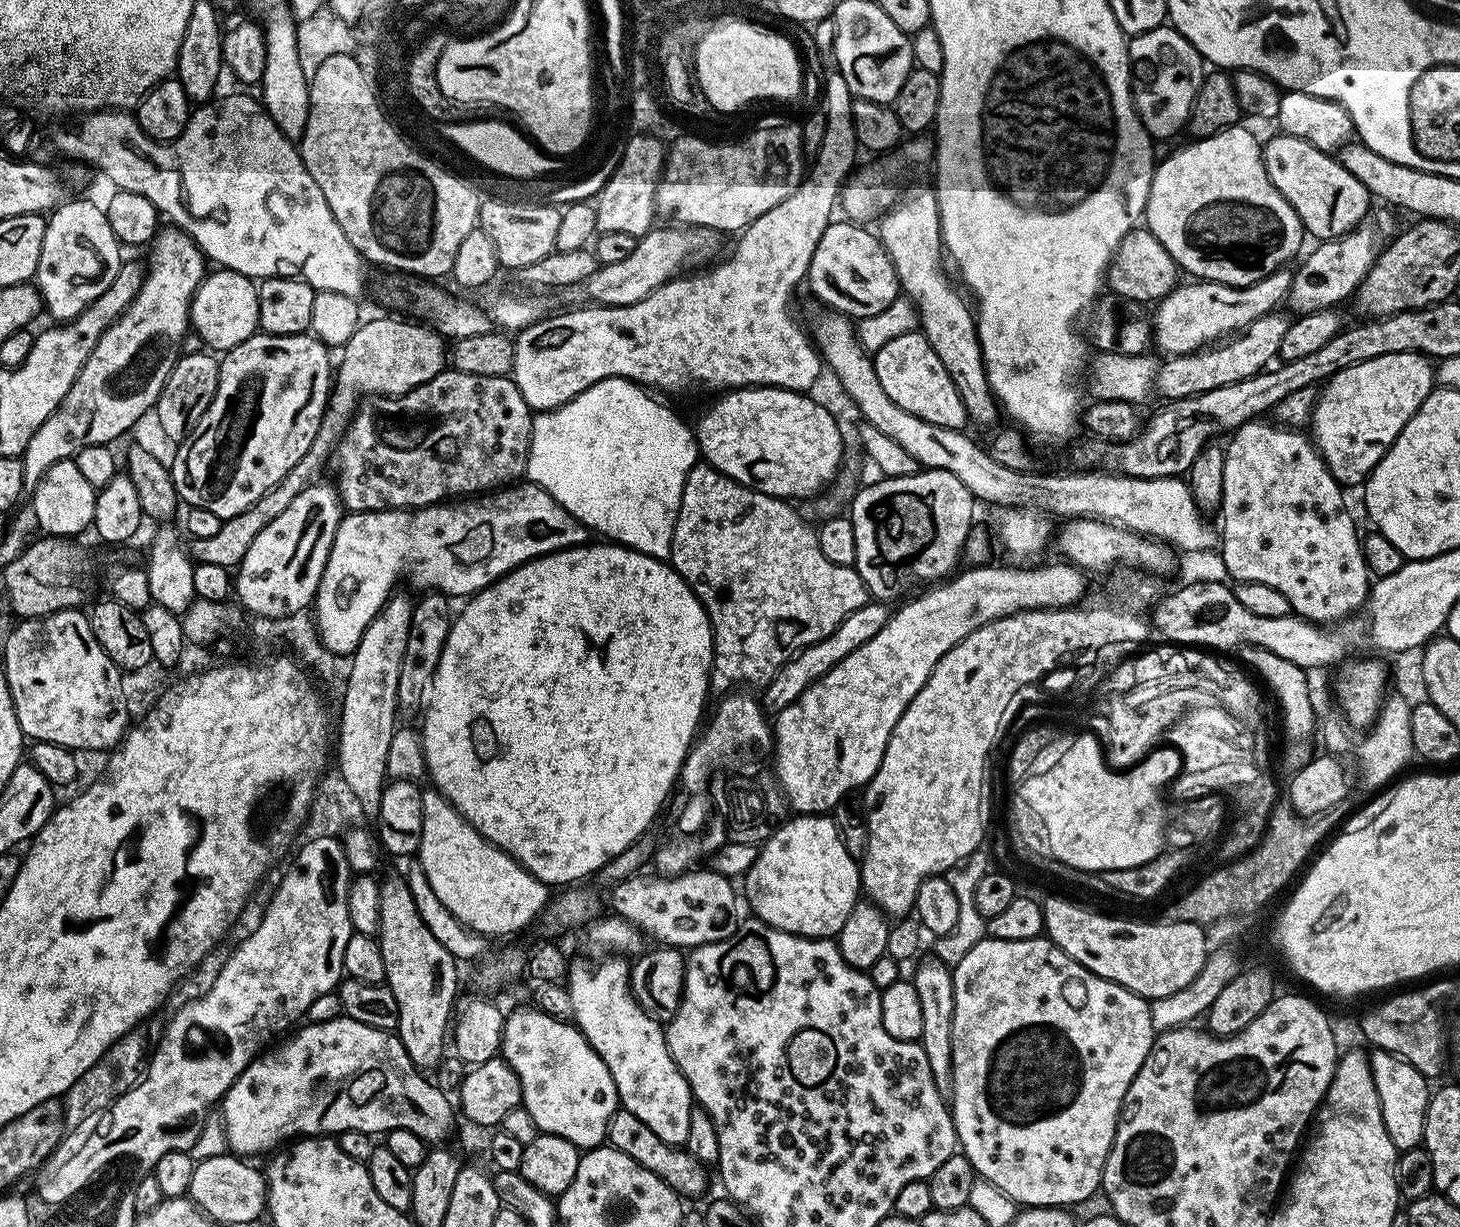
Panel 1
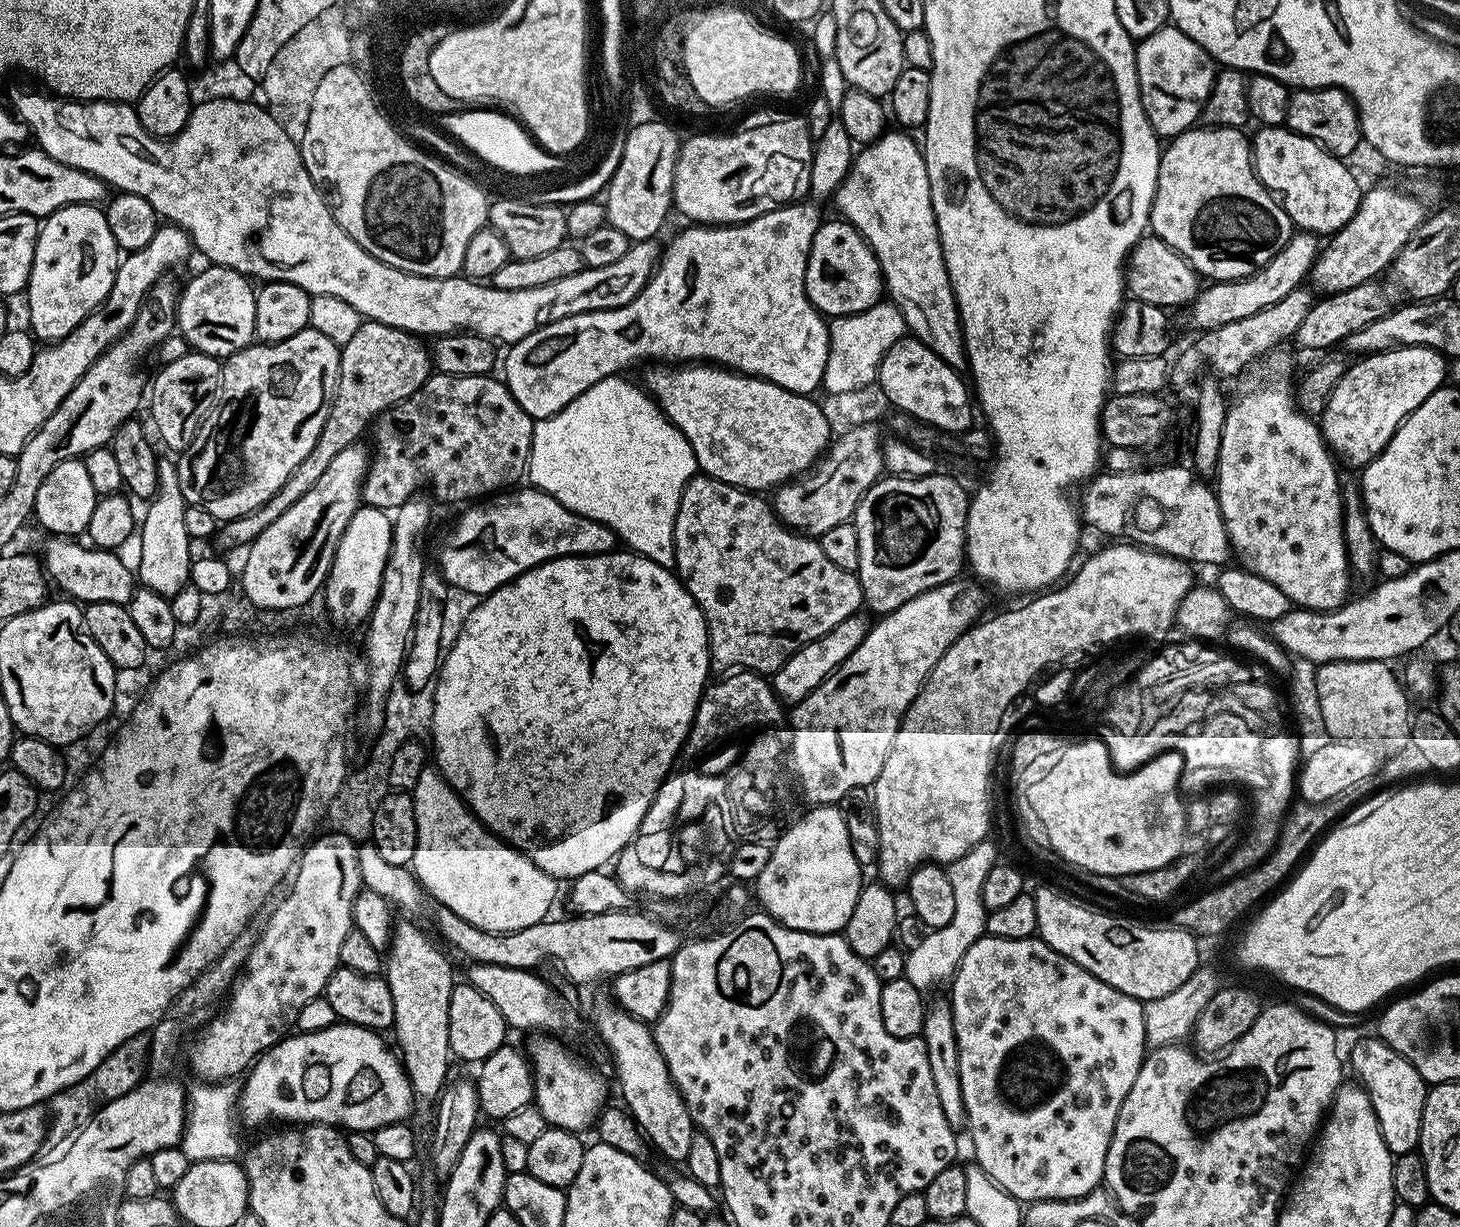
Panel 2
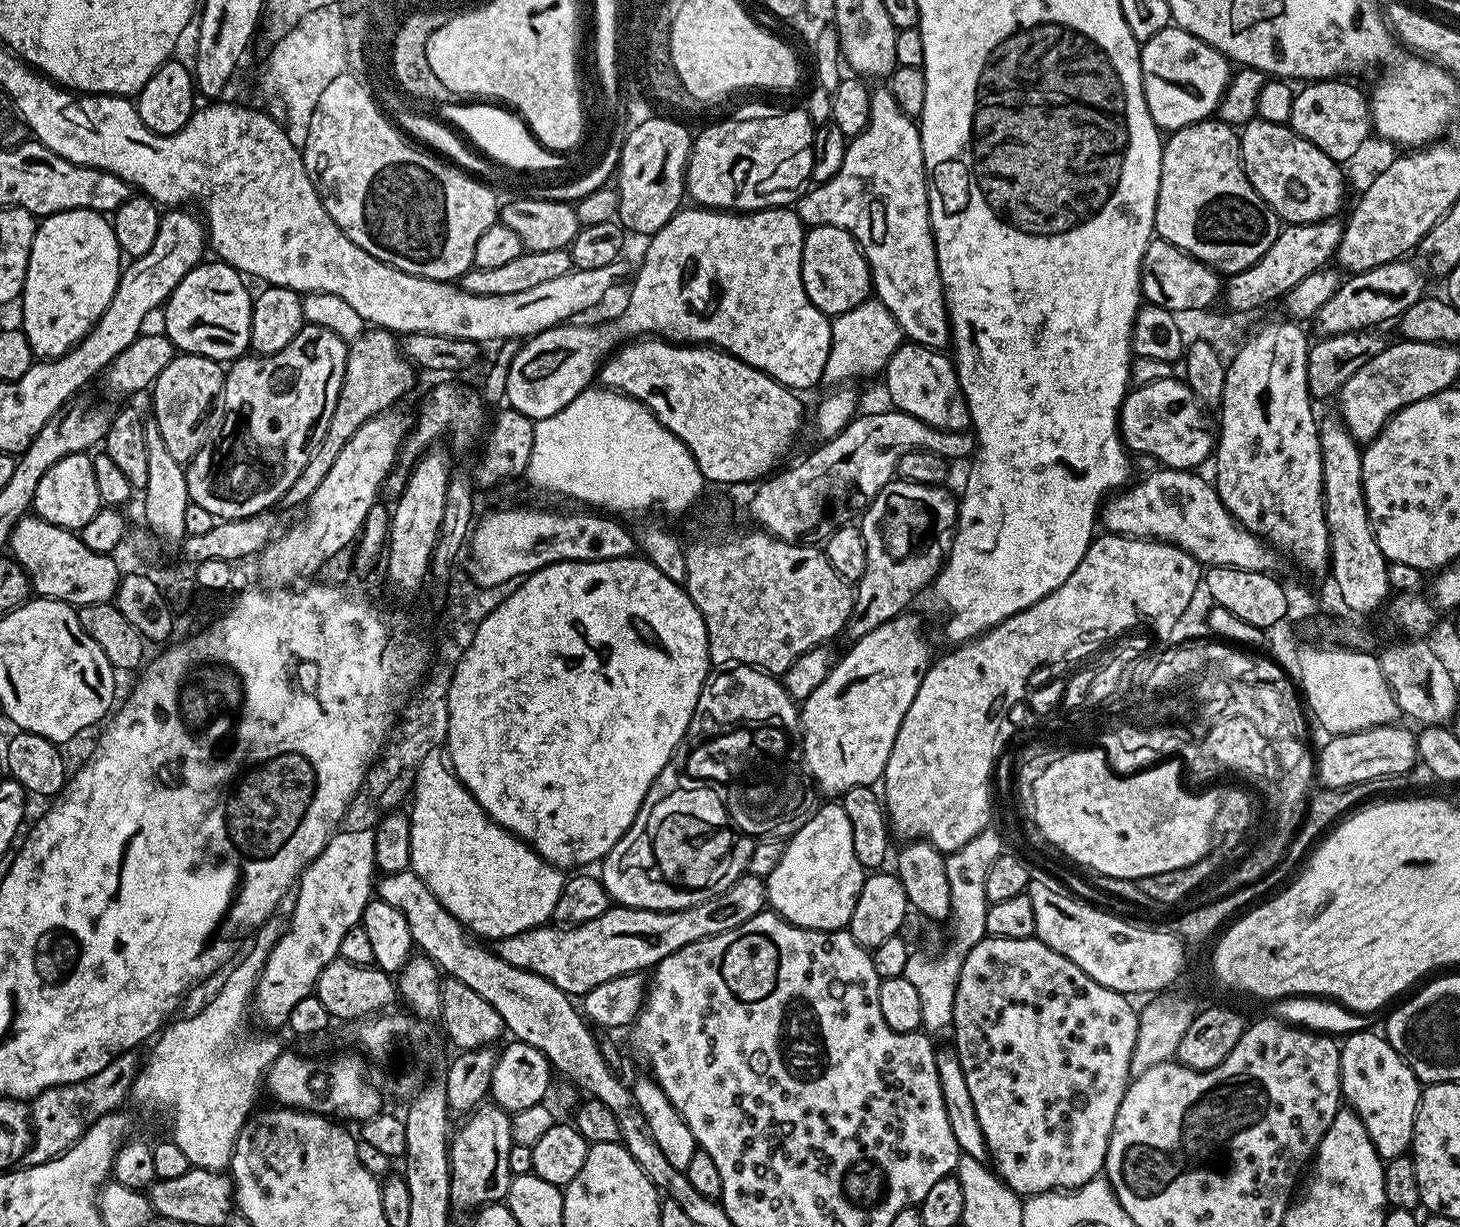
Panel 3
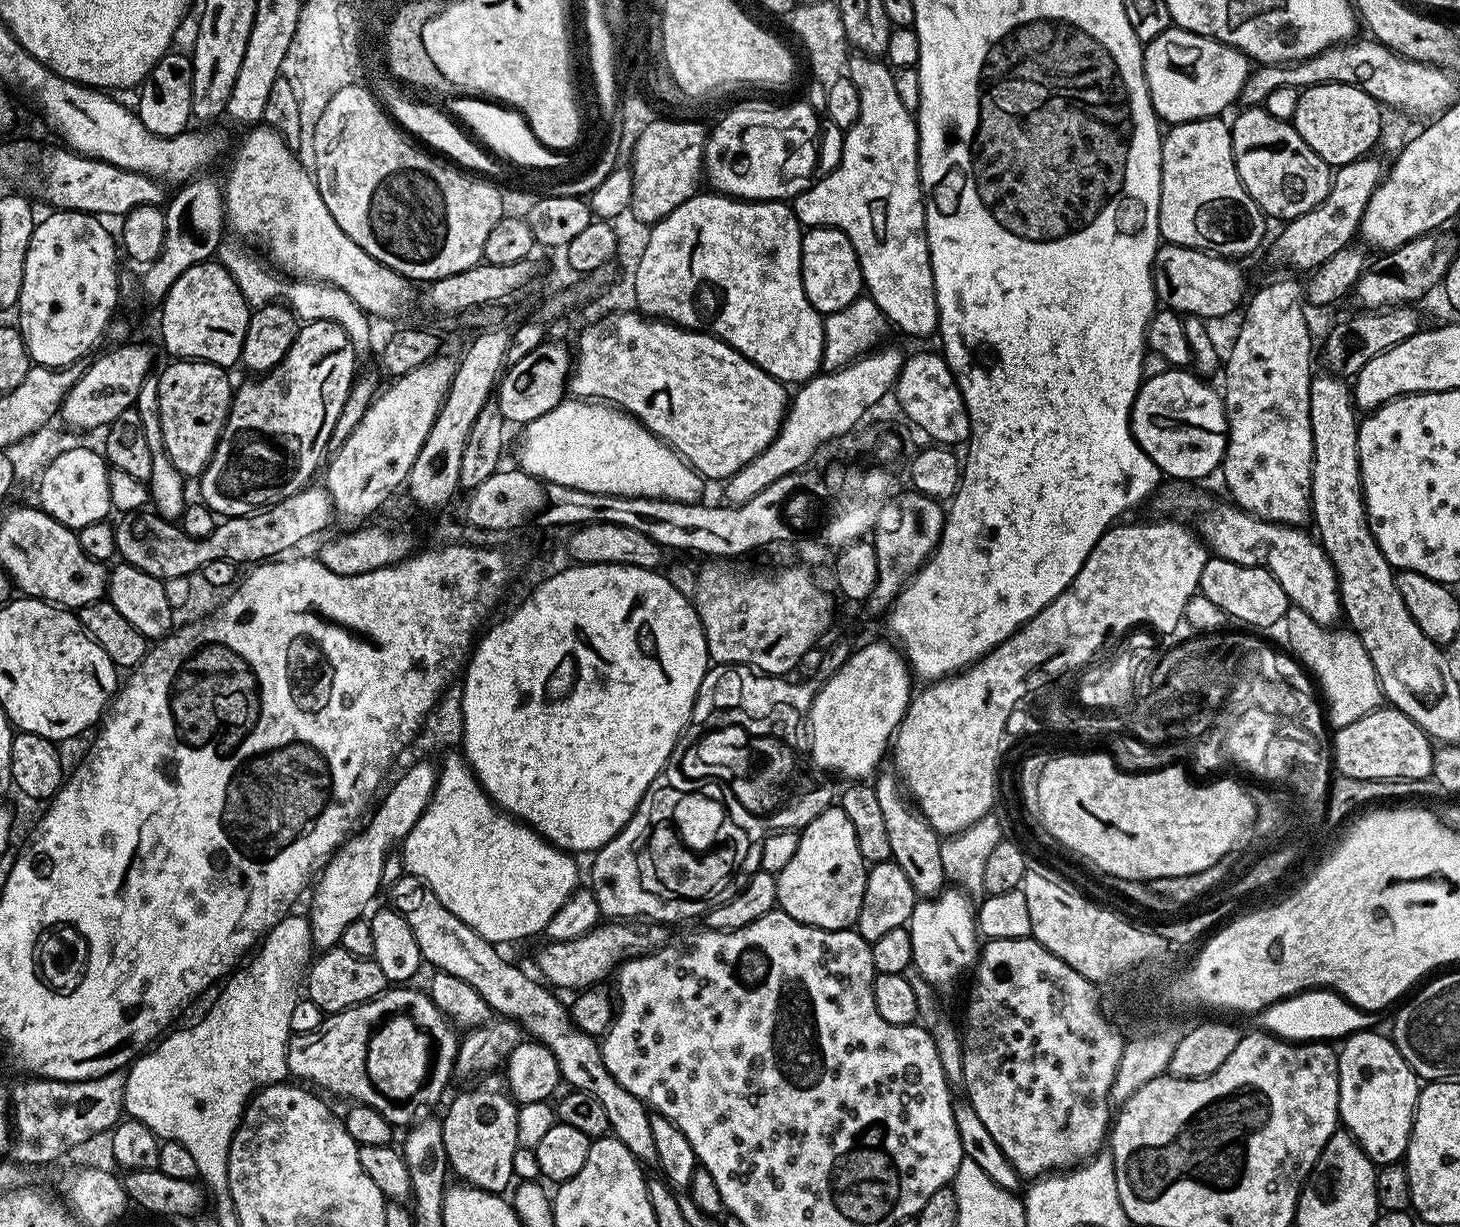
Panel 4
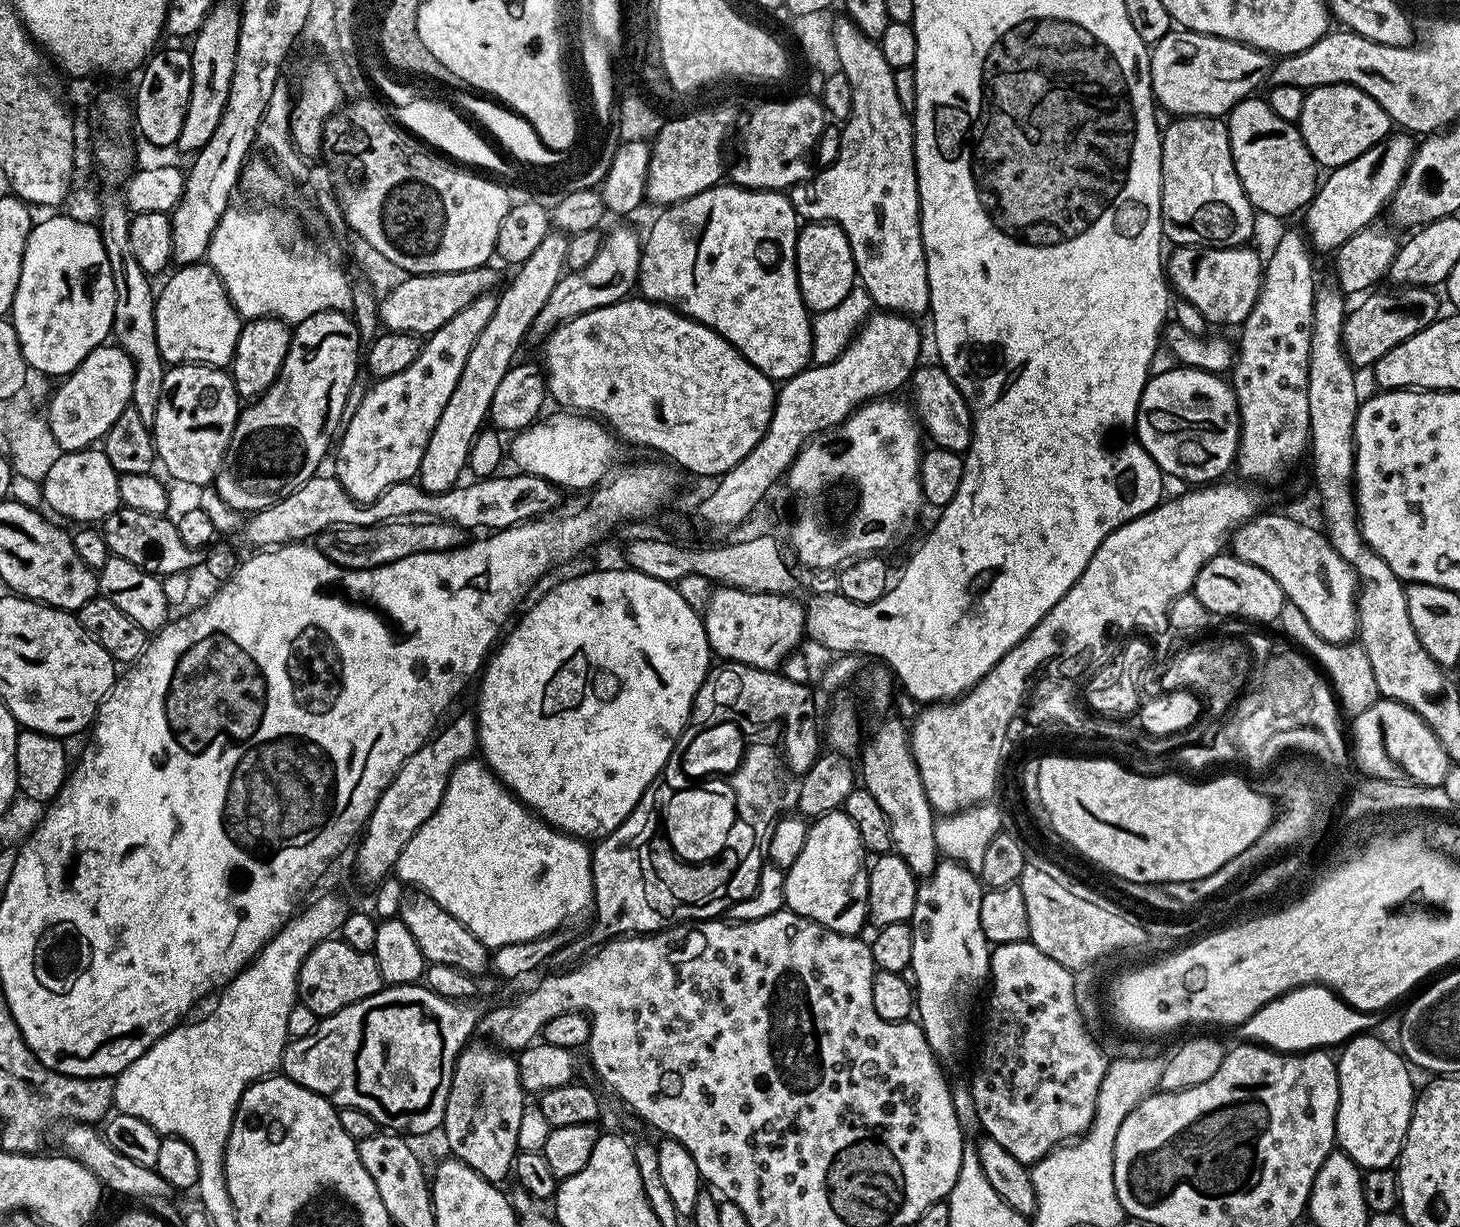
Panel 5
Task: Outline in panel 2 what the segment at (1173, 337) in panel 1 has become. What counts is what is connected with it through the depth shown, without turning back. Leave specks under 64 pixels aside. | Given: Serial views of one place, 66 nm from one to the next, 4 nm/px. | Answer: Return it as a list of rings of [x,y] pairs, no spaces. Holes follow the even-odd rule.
[[[1300,230],[1289,238],[1286,246],[1278,250],[1278,254],[1274,254],[1265,268],[1259,268],[1253,276],[1209,283],[1190,305],[1192,320],[1197,324],[1197,329],[1226,326],[1226,322],[1238,322],[1238,318],[1247,318],[1249,314],[1258,314],[1258,310],[1266,310],[1266,306],[1274,306],[1274,302],[1286,298],[1290,290],[1301,287],[1309,279],[1317,255],[1317,237],[1311,232]]]

